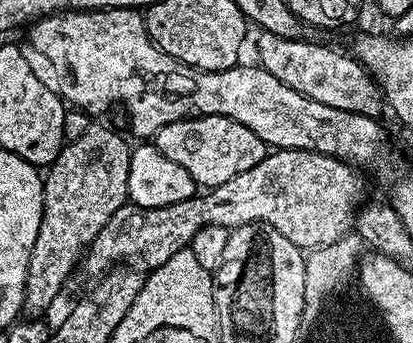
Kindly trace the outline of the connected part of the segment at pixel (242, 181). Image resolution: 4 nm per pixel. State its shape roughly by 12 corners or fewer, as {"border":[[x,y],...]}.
{"border":[[275,150],[177,204],[117,208],[86,251],[165,264],[211,222],[267,222],[304,252],[352,229],[362,173]]}

